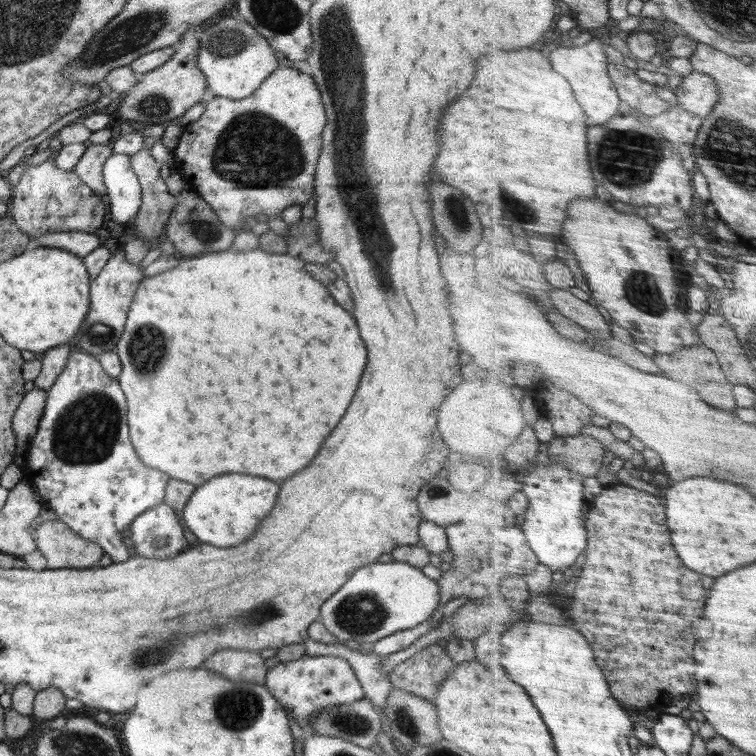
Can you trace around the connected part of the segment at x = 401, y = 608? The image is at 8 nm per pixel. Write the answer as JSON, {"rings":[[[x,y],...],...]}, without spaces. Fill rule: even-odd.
{"rings":[[[393,561],[390,563],[370,564],[354,572],[354,576],[338,589],[330,600],[324,602],[320,608],[319,620],[326,630],[342,643],[349,643],[355,647],[361,647],[364,643],[376,643],[378,640],[391,636],[398,631],[414,628],[418,624],[431,618],[437,610],[440,602],[440,590],[434,580],[427,578],[418,568],[413,568],[405,562]]]}

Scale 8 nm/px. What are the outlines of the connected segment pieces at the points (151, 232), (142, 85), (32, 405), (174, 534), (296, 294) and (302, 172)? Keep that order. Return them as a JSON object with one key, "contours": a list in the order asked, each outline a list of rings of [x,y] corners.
{"contours":[[[[146,148],[129,158],[141,186],[140,210],[134,220],[138,237],[151,248],[164,231],[170,213],[176,207],[176,198],[168,193],[164,178],[160,175],[160,163]]],[[[196,28],[184,32],[170,60],[139,76],[137,84],[127,92],[126,98],[120,103],[121,121],[128,121],[137,128],[153,124],[165,126],[173,118],[182,117],[186,110],[208,95],[206,76],[197,66],[198,34],[199,29]]],[[[34,387],[24,395],[12,420],[12,431],[16,433],[16,449],[13,462],[24,468],[28,465],[28,449],[38,430],[38,423],[45,411],[47,392]]],[[[165,503],[140,514],[130,524],[130,532],[136,556],[168,558],[188,548],[174,509]]],[[[230,248],[189,259],[182,258],[175,262],[171,270],[161,270],[158,274],[144,277],[139,282],[128,309],[120,342],[116,343],[114,351],[122,360],[122,370],[117,380],[128,400],[127,422],[130,426],[130,440],[144,464],[195,487],[208,482],[210,476],[218,476],[224,472],[248,472],[252,476],[268,476],[268,480],[281,482],[308,466],[308,462],[320,450],[320,444],[336,428],[336,424],[340,422],[354,398],[354,392],[360,384],[366,366],[366,348],[358,334],[354,318],[344,308],[334,304],[334,298],[328,294],[326,286],[304,269],[307,263],[287,253],[269,253],[260,248],[250,251],[235,251]]],[[[278,68],[251,96],[241,100],[210,97],[204,101],[204,108],[198,120],[183,126],[178,145],[172,150],[172,166],[183,176],[187,187],[212,206],[222,225],[241,230],[248,216],[280,216],[285,208],[308,202],[322,152],[322,130],[326,126],[321,93],[311,75]]]]}

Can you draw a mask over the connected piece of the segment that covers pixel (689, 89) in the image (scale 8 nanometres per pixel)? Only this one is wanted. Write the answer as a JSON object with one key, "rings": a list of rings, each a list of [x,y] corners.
{"rings":[[[692,73],[674,92],[678,97],[678,106],[705,119],[719,104],[719,88],[714,76]]]}

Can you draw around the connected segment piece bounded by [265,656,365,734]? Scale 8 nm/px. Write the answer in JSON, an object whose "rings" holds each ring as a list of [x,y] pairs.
{"rings":[[[302,656],[298,660],[279,662],[269,668],[265,685],[272,696],[280,701],[288,718],[294,717],[298,725],[310,734],[310,719],[324,707],[346,704],[365,698],[364,690],[356,678],[354,669],[339,656]]]}

